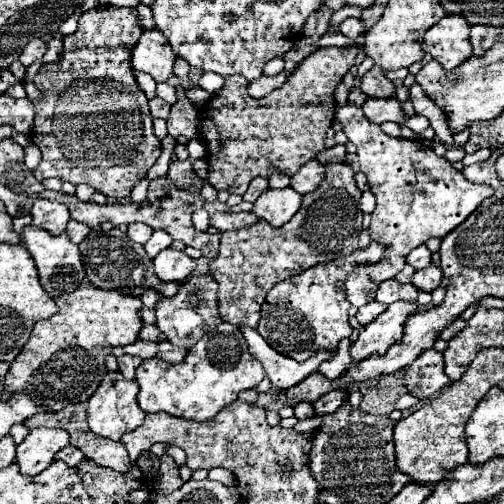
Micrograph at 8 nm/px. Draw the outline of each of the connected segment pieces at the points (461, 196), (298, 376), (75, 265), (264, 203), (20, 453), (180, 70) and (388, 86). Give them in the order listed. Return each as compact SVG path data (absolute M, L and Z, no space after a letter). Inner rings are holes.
M345 104L337 106L335 112L335 120L341 124L347 140L357 146L361 172L367 176L367 184L377 198L369 226L371 240L385 242L389 246L387 256L379 264L359 268L345 282L347 300L351 306L361 308L375 300L375 290L383 280L395 278L405 264L403 258L407 252L419 244L425 244L429 238L443 238L447 232L451 232L451 228L459 226L485 198L493 196L493 188L487 184L469 182L445 158L437 156L431 148L415 144L415 140L387 136L377 124L365 118L359 106Z
M241 328L243 330L243 336L249 344L249 352L263 364L271 384L275 388L291 388L293 384L297 384L299 380L305 380L311 372L317 370L317 366L323 362L323 360L329 360L331 356L327 356L327 352L321 352L319 356L313 356L313 360L307 360L303 364L291 360L289 356L283 356L279 354L277 350L273 350L257 330L251 330L251 328Z
M25 226L21 232L21 240L23 246L29 250L31 258L35 260L35 266L39 270L39 280L41 286L45 288L45 292L53 298L65 294L65 292L73 292L77 286L81 286L85 272L83 272L83 264L81 264L81 254L77 244L69 242L67 234L59 234L59 236L51 236L49 232L43 232L41 228L35 226Z
M267 188L253 204L253 214L257 218L267 220L271 226L283 226L285 222L289 222L289 218L299 210L301 206L301 194L295 192L293 188L281 188L281 190L273 190Z
M37 428L31 430L17 446L17 464L25 476L43 472L55 458L55 454L69 444L69 436L63 428Z
M177 56L177 60L175 60L175 66L173 66L173 72L175 72L175 76L179 76L179 80L181 80L181 86L183 86L183 88L187 88L187 86L189 86L189 78L187 78L189 64L187 64L183 58L179 58L179 56Z
M375 66L361 78L361 90L371 98L395 98L395 84Z

